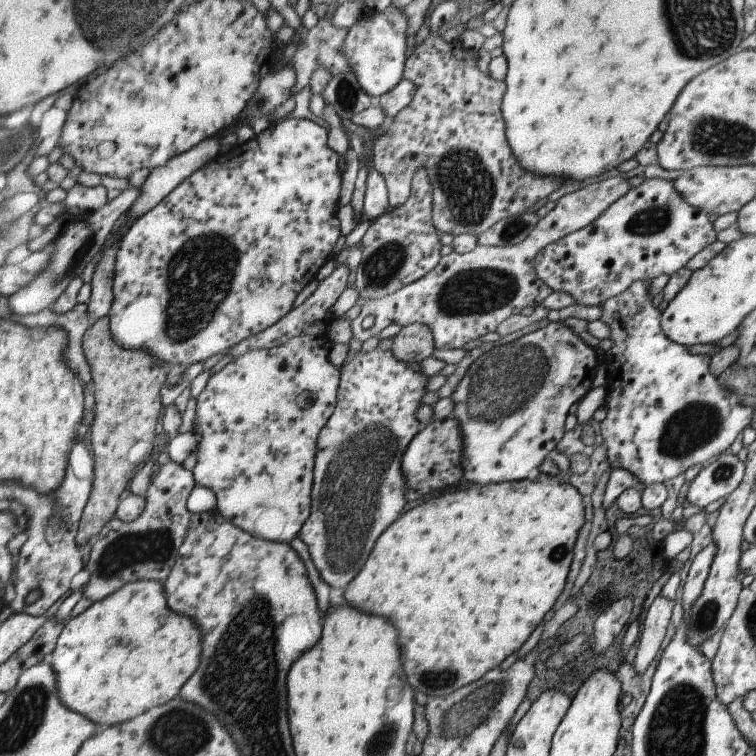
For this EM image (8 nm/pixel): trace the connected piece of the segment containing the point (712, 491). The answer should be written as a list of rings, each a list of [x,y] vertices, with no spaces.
[[[737,455],[717,456],[704,466],[690,483],[686,498],[690,504],[704,509],[711,502],[726,498],[745,477],[746,464]]]

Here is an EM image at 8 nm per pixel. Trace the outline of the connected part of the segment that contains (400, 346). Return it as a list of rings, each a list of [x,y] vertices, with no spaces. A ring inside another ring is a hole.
[[[408,324],[393,338],[392,353],[400,362],[422,362],[434,351],[434,336],[424,324]]]

